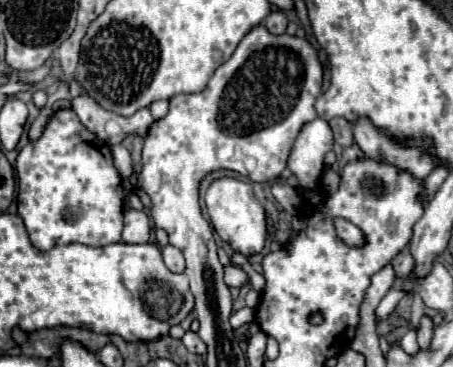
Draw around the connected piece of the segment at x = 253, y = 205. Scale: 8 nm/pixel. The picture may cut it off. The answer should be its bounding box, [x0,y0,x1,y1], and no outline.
[205,178,267,256]

